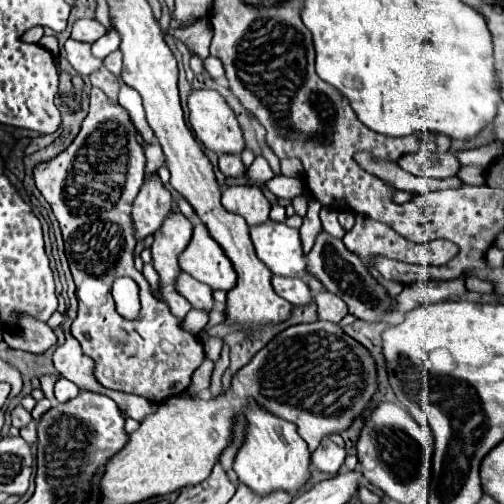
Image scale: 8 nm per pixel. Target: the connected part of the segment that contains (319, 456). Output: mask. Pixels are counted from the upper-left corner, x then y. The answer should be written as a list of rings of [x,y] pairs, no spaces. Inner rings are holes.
[[[324,438],[316,448],[316,452],[312,454],[312,466],[316,466],[322,472],[336,474],[342,468],[344,458],[346,458],[344,448],[336,446],[330,438]]]

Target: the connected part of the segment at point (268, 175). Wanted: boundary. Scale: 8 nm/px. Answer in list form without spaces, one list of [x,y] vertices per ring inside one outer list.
[[[256,156],[254,164],[248,168],[248,176],[254,178],[254,182],[268,182],[274,178],[274,172],[270,170],[270,164],[266,162],[266,158]]]

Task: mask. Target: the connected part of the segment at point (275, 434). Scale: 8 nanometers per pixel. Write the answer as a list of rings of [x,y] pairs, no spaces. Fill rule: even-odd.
[[[254,400],[248,402],[244,416],[248,422],[246,436],[244,444],[238,448],[234,456],[234,468],[240,482],[244,482],[262,496],[274,490],[300,490],[304,482],[310,478],[310,452],[308,444],[298,436],[296,424],[274,416]]]

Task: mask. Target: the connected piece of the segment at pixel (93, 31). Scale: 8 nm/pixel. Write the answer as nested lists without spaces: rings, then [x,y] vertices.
[[[76,20],[72,26],[72,40],[80,42],[96,42],[100,36],[104,36],[108,30],[98,22],[98,20]]]

